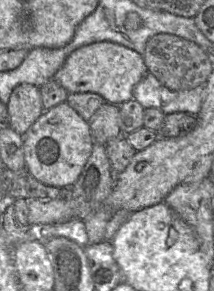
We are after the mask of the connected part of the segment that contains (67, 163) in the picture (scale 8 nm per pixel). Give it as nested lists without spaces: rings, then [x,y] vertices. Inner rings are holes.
[[[67,102],[45,110],[23,136],[26,170],[41,183],[71,188],[80,176],[94,144],[89,122]]]

